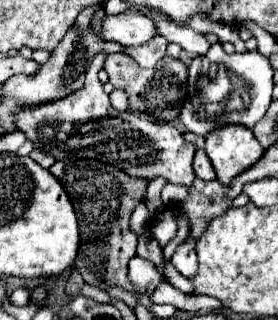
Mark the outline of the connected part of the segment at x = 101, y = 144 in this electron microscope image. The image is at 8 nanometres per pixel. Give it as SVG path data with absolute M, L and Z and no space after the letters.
M99 52L91 62L85 78L85 86L65 100L53 104L43 104L41 108L21 108L17 112L19 130L35 144L37 150L55 156L77 158L97 158L105 164L111 164L131 178L143 178L153 182L155 178L165 178L173 184L191 186L195 174L191 168L195 146L183 140L183 134L169 124L155 124L135 116L133 112L117 112L109 104L109 96L103 92L103 84L97 78L97 72L103 68L105 52Z

